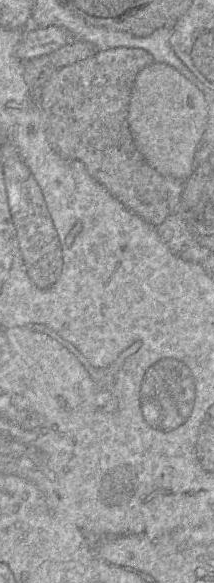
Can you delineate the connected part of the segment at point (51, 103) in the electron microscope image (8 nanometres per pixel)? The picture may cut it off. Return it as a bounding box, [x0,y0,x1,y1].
[40,48,185,227]

